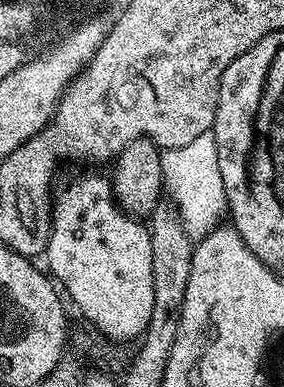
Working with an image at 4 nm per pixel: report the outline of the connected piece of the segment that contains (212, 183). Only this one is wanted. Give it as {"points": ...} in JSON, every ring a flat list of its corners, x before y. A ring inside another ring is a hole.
{"points":[[213,133,196,136,196,140,192,140,192,144,184,148,165,151,162,156,162,181,169,201,176,207,182,217,184,228,190,235,209,234,223,221,228,203,224,192,224,180,218,167]]}

